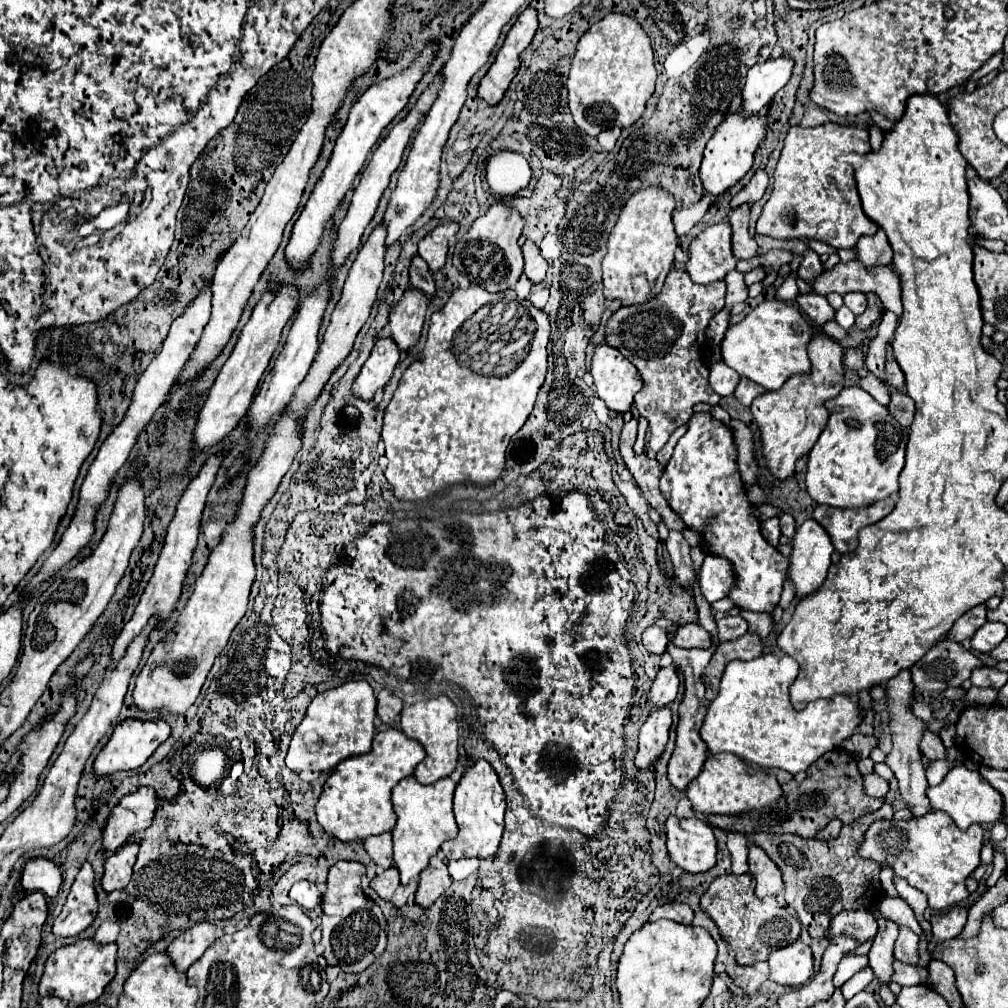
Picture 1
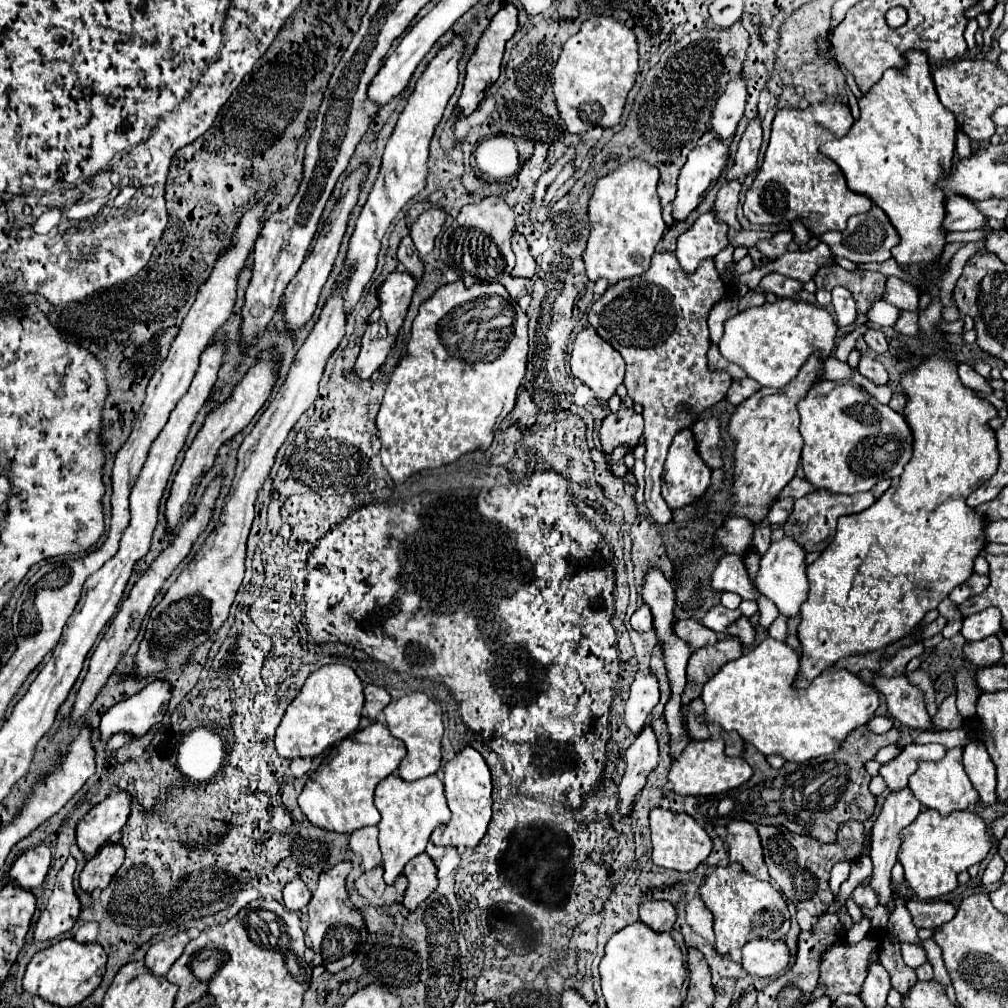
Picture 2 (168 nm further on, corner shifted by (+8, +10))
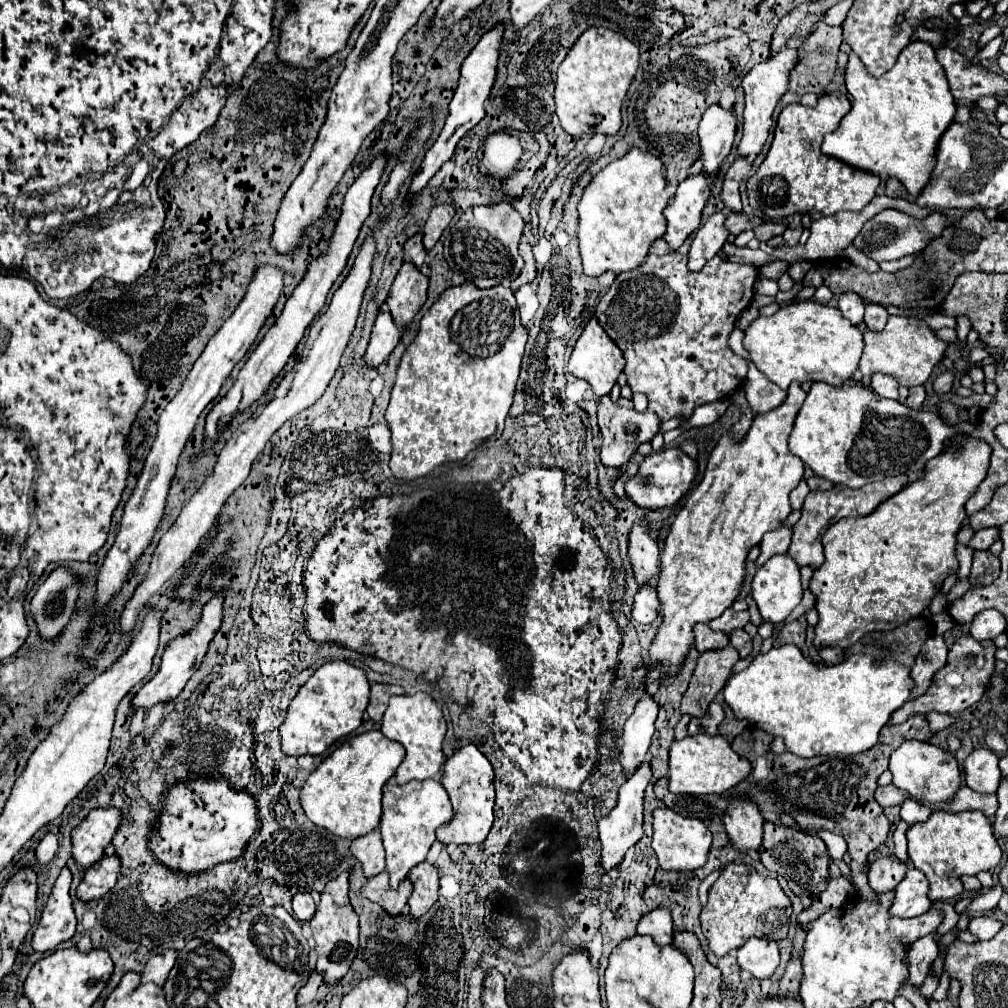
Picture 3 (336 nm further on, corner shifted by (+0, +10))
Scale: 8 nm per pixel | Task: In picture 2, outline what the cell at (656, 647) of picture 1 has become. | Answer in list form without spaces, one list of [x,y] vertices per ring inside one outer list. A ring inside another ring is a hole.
[[[642,605],[634,611],[634,615],[630,617],[630,625],[636,629],[636,631],[650,631],[652,629],[652,613],[650,613],[650,607],[648,605]]]

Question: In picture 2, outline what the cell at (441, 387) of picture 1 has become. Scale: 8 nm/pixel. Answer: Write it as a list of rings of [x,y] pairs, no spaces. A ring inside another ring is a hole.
[[[458,279],[454,283],[442,285],[430,299],[426,299],[420,305],[420,313],[416,315],[414,323],[412,323],[412,337],[408,341],[406,347],[406,355],[400,359],[400,363],[396,365],[390,383],[384,391],[384,401],[380,407],[380,413],[376,417],[376,425],[380,431],[380,441],[382,441],[382,449],[380,449],[380,459],[382,465],[388,469],[390,477],[394,483],[404,483],[412,473],[422,471],[422,469],[438,469],[442,465],[448,465],[452,461],[456,461],[460,455],[470,453],[474,449],[486,449],[490,447],[492,439],[494,439],[494,431],[496,427],[502,423],[502,419],[514,409],[516,405],[516,391],[524,379],[526,373],[526,353],[528,353],[528,333],[526,333],[526,325],[528,325],[528,315],[510,301],[508,291],[504,289],[504,285],[500,283],[488,283],[488,285],[474,285],[474,287],[464,287],[464,283]],[[498,315],[508,315],[508,323],[502,319],[498,321]]]

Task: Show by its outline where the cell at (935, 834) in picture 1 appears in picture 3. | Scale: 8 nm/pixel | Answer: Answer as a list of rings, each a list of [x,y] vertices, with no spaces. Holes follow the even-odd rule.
[[[934,811],[928,821],[914,823],[908,833],[908,855],[916,869],[920,869],[928,883],[928,897],[932,901],[952,899],[962,893],[962,875],[976,875],[980,871],[990,871],[1000,861],[1000,845],[992,833],[992,823],[982,811]]]

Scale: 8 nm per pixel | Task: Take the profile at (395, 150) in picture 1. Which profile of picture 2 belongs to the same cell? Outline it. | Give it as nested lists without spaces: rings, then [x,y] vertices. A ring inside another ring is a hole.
[[[362,165],[360,169],[356,169],[346,181],[344,181],[344,187],[342,187],[342,195],[334,207],[334,211],[330,213],[330,217],[326,219],[324,223],[324,229],[320,231],[318,235],[318,241],[312,249],[312,253],[306,257],[306,261],[302,263],[302,267],[298,269],[298,273],[294,275],[294,279],[288,283],[286,291],[284,291],[284,317],[286,317],[286,323],[290,325],[290,329],[298,329],[302,327],[306,321],[310,321],[314,309],[316,309],[316,303],[318,303],[318,295],[332,271],[332,265],[334,265],[334,259],[338,255],[338,247],[340,247],[340,241],[344,237],[344,231],[346,231],[346,223],[348,223],[348,217],[350,217],[350,211],[358,199],[358,193],[360,193],[360,185],[364,181],[368,173],[368,167]]]

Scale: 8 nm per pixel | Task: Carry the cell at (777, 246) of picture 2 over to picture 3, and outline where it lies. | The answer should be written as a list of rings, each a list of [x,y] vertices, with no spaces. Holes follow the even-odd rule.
[[[768,221],[768,223],[764,223],[762,227],[756,227],[754,229],[754,235],[756,235],[756,239],[760,241],[760,243],[768,243],[772,237],[776,237],[776,235],[782,235],[784,233],[784,223],[774,223],[774,221]]]

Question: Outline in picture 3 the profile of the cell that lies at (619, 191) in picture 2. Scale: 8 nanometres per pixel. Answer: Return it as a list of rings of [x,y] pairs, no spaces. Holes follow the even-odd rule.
[[[630,149],[590,181],[578,205],[578,239],[584,275],[600,277],[604,271],[620,275],[646,261],[652,243],[662,237],[666,229],[662,211],[668,205],[668,195],[664,187],[662,161],[642,149]]]

